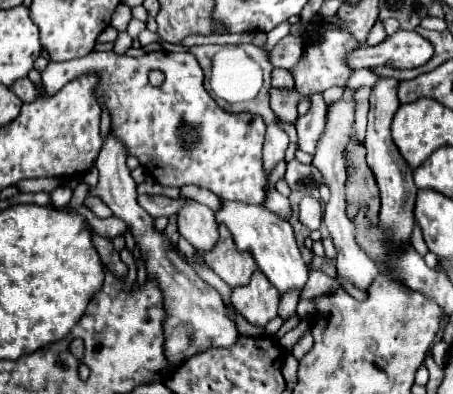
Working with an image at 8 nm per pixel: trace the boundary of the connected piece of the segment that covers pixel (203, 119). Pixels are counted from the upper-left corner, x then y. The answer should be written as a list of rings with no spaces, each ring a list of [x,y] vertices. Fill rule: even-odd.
[[[92,51],[82,59],[72,59],[66,63],[48,63],[40,73],[46,87],[46,95],[54,95],[66,83],[78,79],[80,75],[98,75],[96,99],[110,111],[112,135],[120,139],[130,157],[136,157],[140,165],[154,175],[162,187],[184,187],[198,185],[216,193],[220,199],[236,199],[240,203],[260,205],[264,201],[266,177],[262,171],[262,143],[266,125],[258,115],[252,113],[228,113],[222,111],[214,99],[204,89],[204,71],[192,53],[172,53],[172,51],[148,51],[142,57],[118,55],[116,51]],[[160,69],[166,79],[160,87],[152,87],[148,73]]]

